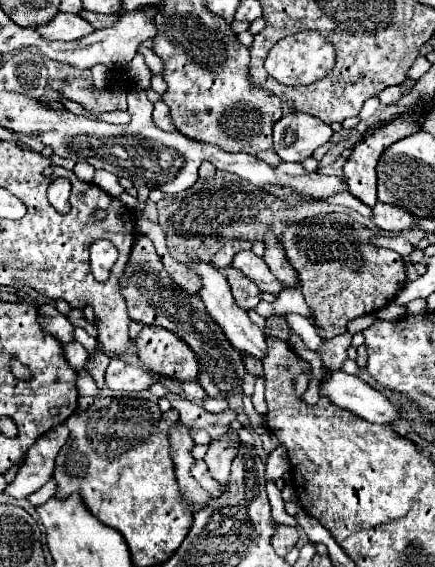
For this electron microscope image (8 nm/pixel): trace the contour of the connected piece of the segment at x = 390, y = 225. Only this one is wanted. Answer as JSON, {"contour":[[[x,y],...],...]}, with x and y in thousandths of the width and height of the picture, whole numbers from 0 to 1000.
{"contour":[[[867,356],[857,363],[857,395],[880,409],[922,409],[954,395],[954,381],[926,367]]]}

